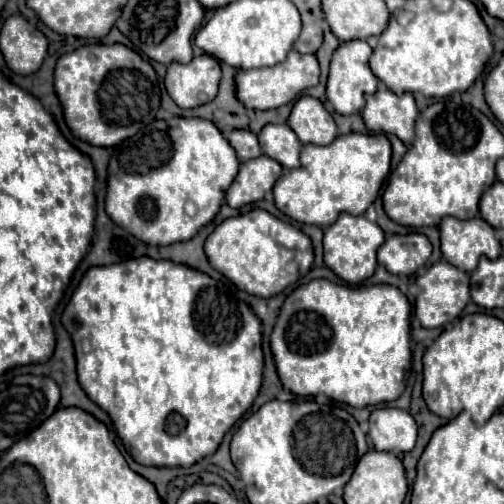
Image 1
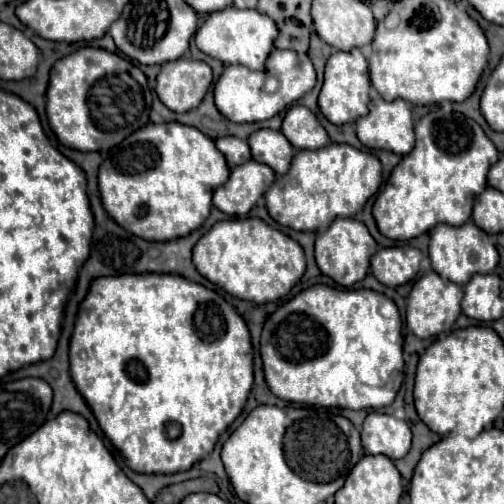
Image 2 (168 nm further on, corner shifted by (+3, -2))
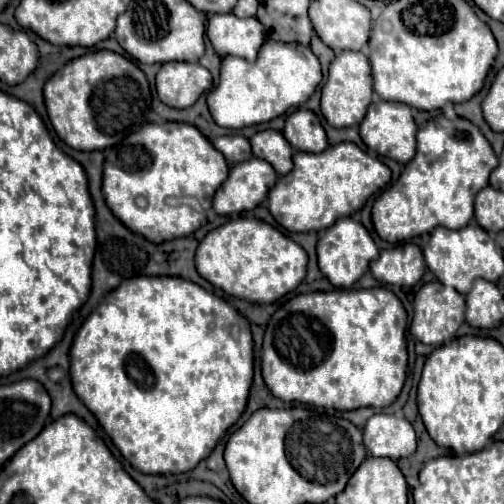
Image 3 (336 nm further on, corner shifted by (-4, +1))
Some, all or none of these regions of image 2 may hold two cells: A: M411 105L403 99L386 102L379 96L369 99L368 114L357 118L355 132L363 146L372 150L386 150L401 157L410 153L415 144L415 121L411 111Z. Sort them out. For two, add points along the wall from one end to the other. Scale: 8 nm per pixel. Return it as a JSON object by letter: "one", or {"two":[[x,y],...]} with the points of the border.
{"A":"one"}

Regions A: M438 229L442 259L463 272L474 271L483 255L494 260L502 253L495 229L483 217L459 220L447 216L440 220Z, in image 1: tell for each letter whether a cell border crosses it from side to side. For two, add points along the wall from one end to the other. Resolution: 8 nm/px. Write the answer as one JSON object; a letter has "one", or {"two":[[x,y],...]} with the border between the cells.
{"A":"one"}

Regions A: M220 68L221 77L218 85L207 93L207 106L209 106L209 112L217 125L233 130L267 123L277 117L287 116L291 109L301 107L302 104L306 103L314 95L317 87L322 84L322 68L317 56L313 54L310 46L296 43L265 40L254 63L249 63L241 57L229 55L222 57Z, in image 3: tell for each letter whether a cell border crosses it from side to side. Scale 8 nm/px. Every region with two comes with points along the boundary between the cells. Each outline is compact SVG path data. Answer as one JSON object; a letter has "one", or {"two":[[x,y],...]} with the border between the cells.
{"A":"one"}

